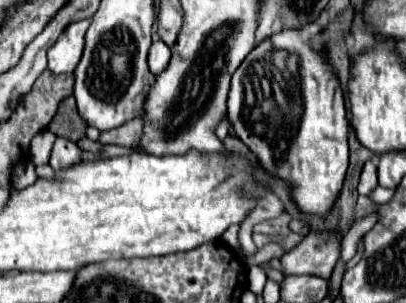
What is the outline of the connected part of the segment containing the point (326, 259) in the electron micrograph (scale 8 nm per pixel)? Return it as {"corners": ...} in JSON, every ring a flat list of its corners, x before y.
{"corners":[[310,232,296,248,284,254,284,274,316,274,330,278,342,250,338,232]]}

